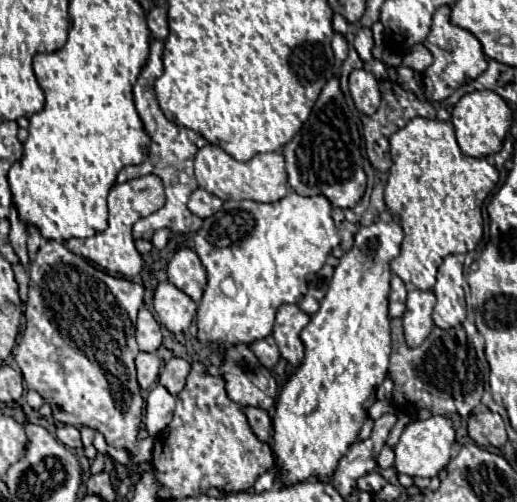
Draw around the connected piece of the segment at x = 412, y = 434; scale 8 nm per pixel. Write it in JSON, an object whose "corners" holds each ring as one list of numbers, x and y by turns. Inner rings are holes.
{"corners":[[431,416,429,420,415,420,405,426,401,440,395,446,395,470,411,478,415,476,433,478,447,466,453,442,455,442,455,430,451,420,443,416]]}

